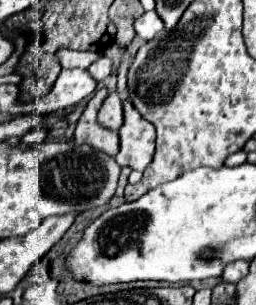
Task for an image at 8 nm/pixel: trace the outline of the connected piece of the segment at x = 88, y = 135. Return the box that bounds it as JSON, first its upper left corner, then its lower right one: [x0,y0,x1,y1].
[74,87,118,157]

